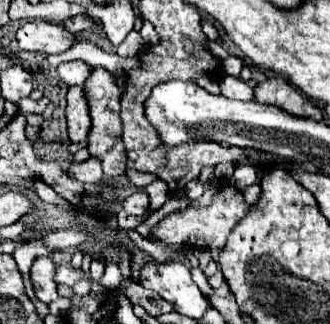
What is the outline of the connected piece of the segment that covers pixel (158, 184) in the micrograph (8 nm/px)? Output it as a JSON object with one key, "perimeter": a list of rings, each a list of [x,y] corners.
{"perimeter":[[[162,180],[150,182],[148,186],[144,186],[144,190],[150,196],[150,210],[158,210],[170,196],[170,190],[168,190],[168,186]]]}

